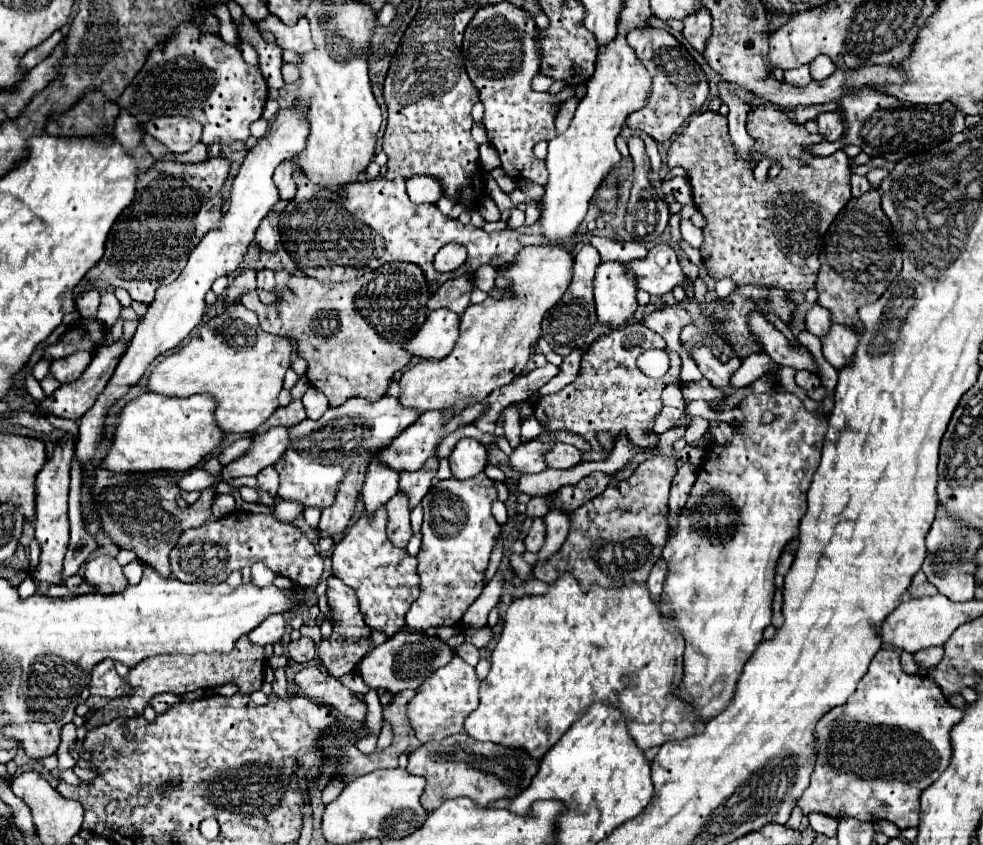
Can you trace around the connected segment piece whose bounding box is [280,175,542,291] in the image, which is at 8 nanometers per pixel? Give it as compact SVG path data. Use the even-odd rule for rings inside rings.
M296 175L296 197L288 203L288 207L280 215L280 235L282 245L296 263L296 267L318 281L350 281L362 275L362 267L368 265L372 259L380 259L388 255L388 261L408 261L422 267L426 277L430 279L430 291L436 291L444 281L458 277L462 273L474 273L482 263L492 267L500 267L500 263L510 263L514 259L514 251L522 245L542 243L542 235L522 235L516 229L504 229L498 233L486 233L472 223L462 225L458 219L446 217L434 203L412 203L406 195L406 179L374 179L374 181L356 181L342 187L342 191L330 191L322 185L312 183L306 175ZM446 243L462 243L468 251L468 259L462 267L450 273L440 273L432 267L432 259L440 247Z

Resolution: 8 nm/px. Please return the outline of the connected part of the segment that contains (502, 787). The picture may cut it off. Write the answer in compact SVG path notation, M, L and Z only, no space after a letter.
M464 737L462 741L444 739L424 743L420 749L408 755L406 769L414 775L424 775L428 779L428 787L422 795L422 805L426 805L426 811L434 811L438 805L452 797L470 797L480 807L488 807L498 799L514 799L530 787L534 775L538 773L538 767L540 761L524 749L482 743Z

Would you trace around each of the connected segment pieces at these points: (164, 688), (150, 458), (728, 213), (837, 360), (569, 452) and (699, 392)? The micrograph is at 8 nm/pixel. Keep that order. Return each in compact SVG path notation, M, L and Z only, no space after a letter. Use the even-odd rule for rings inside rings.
M248 637L238 639L230 653L194 653L194 655L148 657L148 659L140 661L136 667L132 667L130 673L126 675L126 683L130 683L130 687L134 687L134 691L130 695L126 695L124 699L116 699L108 707L104 707L104 711L100 711L98 723L108 723L116 717L122 717L122 719L140 717L144 713L144 709L152 703L152 699L160 693L184 695L184 693L196 691L196 689L214 689L214 687L226 685L226 683L234 683L238 687L238 693L252 695L254 691L262 689L264 665L266 665L264 647L252 645L248 641Z
M142 393L128 401L118 417L116 431L102 469L112 473L144 473L144 471L176 471L184 473L212 455L224 433L214 423L214 399L210 395L194 395L186 399L162 397L158 393Z
M758 105L750 111L748 117L748 133L758 143L754 151L758 151L758 159L764 155L770 155L772 161L778 161L782 165L780 175L776 179L770 179L766 183L758 183L752 175L752 157L740 159L734 151L734 145L728 135L728 123L726 117L712 111L696 113L688 127L676 137L676 141L670 145L668 151L668 167L684 167L690 179L690 185L694 185L694 205L704 215L704 243L700 247L702 257L706 259L708 273L714 279L732 279L738 287L744 285L758 285L758 287L780 287L784 291L808 291L814 287L816 275L818 275L818 247L822 241L822 235L834 221L834 217L840 213L840 209L850 201L850 159L844 151L836 151L830 157L818 159L808 153L808 147L812 143L822 141L820 135L812 135L806 131L804 125L792 123L786 113L780 109L774 109L770 105Z
M832 323L830 331L824 337L820 337L820 341L822 341L822 353L826 361L838 369L854 353L854 347L858 343L858 333L854 331L852 325Z
M556 443L550 451L544 453L544 459L548 467L556 467L556 469L570 469L582 461L580 451L566 443Z
M700 379L700 381L682 383L682 395L684 395L684 399L686 399L688 403L690 403L690 401L696 401L696 399L714 401L714 399L718 399L720 395L726 397L726 391L714 387L708 379Z

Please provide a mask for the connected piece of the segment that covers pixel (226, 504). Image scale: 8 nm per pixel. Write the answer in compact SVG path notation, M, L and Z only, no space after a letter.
M216 495L214 499L214 517L224 517L236 509L236 501L232 495Z

